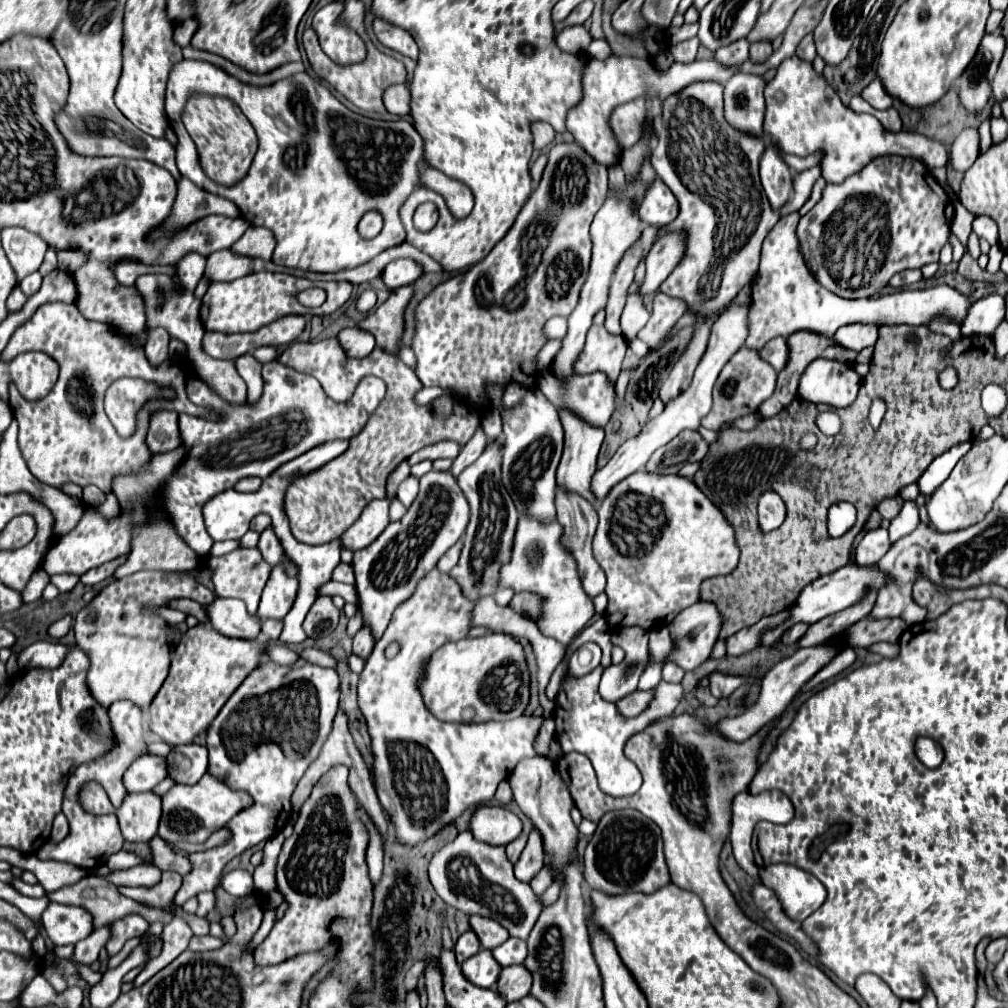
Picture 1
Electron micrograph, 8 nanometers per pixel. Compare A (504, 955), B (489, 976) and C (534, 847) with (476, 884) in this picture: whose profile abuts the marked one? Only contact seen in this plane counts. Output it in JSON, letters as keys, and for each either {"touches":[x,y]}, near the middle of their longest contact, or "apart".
{"A":{"touches":[517,939]},"B":"apart","C":{"touches":[516,878]}}

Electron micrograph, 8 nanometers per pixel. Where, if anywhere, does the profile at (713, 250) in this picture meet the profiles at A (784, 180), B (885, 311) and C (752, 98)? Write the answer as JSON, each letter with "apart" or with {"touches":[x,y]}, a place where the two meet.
{"A":{"touches":[761,185]},"B":{"touches":[760,249]},"C":{"touches":[729,123]}}

